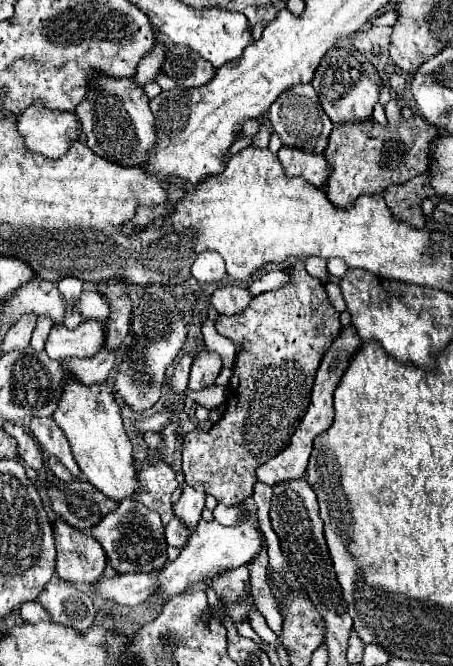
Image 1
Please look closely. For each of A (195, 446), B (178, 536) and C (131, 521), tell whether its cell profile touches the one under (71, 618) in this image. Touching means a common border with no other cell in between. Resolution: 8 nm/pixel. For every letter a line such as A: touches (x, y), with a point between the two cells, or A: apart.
A: apart
B: apart
C: apart

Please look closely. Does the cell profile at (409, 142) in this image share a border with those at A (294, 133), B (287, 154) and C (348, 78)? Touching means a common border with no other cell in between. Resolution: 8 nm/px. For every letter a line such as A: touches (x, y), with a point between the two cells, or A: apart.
A: touches (328, 139)
B: touches (330, 169)
C: touches (354, 122)

